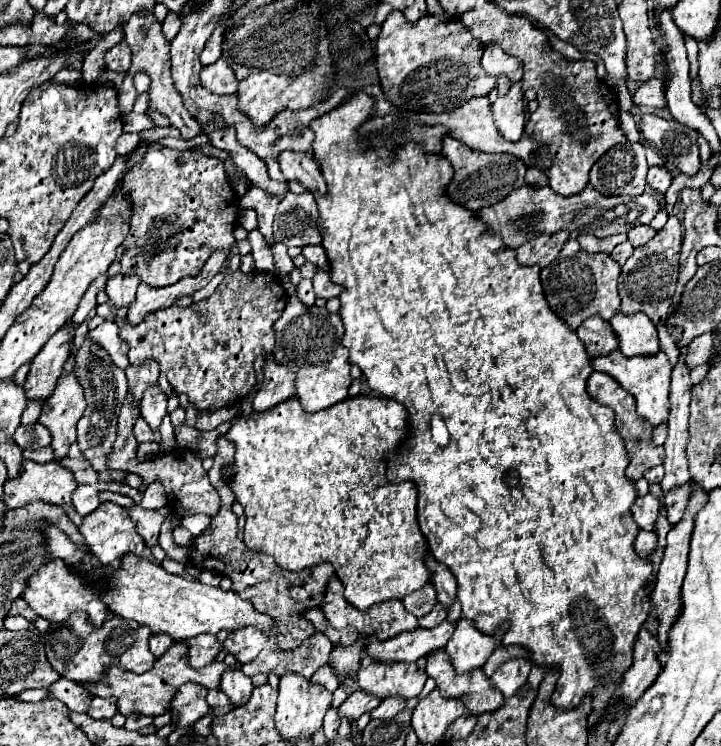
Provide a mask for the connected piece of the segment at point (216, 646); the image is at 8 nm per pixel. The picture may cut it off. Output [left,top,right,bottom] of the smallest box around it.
[186,436,334,670]

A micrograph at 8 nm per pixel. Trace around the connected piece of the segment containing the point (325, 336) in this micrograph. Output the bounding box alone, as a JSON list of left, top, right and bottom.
[274,294,352,412]

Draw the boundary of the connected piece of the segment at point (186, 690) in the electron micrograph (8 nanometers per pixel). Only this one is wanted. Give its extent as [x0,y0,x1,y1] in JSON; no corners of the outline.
[172,684,210,728]

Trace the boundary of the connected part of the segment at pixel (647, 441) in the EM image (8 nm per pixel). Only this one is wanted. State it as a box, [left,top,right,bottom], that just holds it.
[588,372,664,482]

